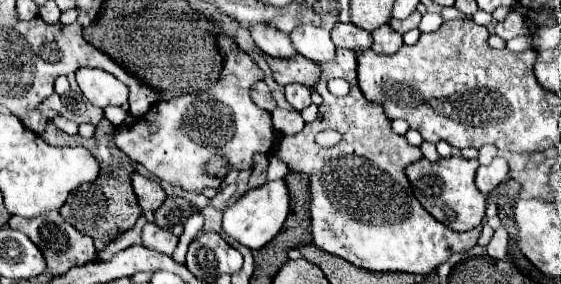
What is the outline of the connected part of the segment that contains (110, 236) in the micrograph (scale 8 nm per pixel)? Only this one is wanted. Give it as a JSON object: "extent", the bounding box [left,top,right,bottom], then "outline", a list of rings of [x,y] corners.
{"extent":[42,119,142,251],"outline":[[[108,119],[100,121],[92,139],[84,139],[80,135],[66,135],[58,127],[48,127],[42,133],[42,139],[50,145],[70,145],[70,147],[82,145],[82,147],[88,147],[90,153],[100,161],[98,179],[90,185],[82,185],[80,189],[72,191],[72,195],[68,195],[68,201],[60,209],[60,215],[68,223],[72,223],[80,233],[90,235],[94,239],[96,251],[104,251],[106,245],[112,243],[118,235],[132,229],[134,223],[138,221],[138,217],[142,215],[142,209],[138,207],[138,201],[136,201],[136,195],[132,189],[132,175],[136,173],[136,163],[132,163],[130,157],[116,147],[114,133],[116,133],[116,127]]]}

